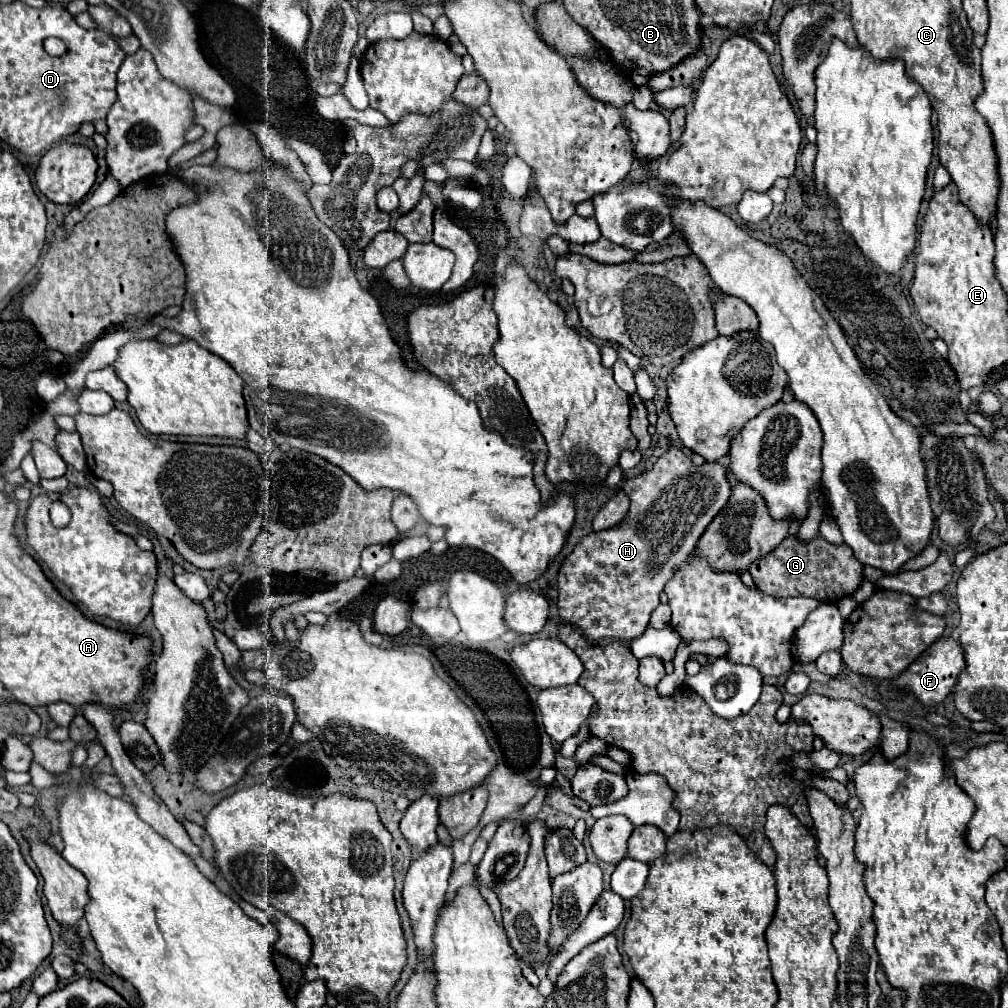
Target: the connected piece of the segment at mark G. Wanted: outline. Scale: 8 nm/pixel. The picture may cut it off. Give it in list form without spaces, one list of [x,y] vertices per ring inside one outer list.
[[[786,536],[772,554],[752,562],[748,568],[756,588],[776,598],[804,596],[817,599],[823,603],[838,602],[844,596],[854,594],[864,578],[864,566],[852,554],[848,544],[834,546],[822,536],[812,538],[810,542],[800,542],[798,536]]]

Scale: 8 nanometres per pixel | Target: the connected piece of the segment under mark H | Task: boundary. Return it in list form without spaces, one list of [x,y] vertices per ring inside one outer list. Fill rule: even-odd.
[[[670,448],[670,450],[666,450],[666,452],[658,458],[658,462],[654,464],[654,468],[652,468],[650,472],[644,472],[644,474],[640,474],[640,476],[628,480],[628,482],[624,484],[624,492],[626,492],[628,498],[630,498],[630,512],[628,512],[626,520],[624,520],[622,524],[618,524],[616,528],[610,528],[610,530],[604,530],[604,532],[592,532],[592,534],[588,534],[586,538],[582,538],[582,542],[574,548],[574,552],[572,552],[572,554],[566,558],[566,562],[562,564],[562,570],[560,570],[560,574],[558,574],[558,588],[560,588],[558,612],[560,612],[560,618],[566,620],[566,622],[572,622],[574,626],[578,626],[578,628],[586,634],[586,638],[588,638],[590,642],[594,642],[594,644],[600,644],[602,638],[614,638],[614,640],[624,640],[624,642],[630,642],[630,640],[638,638],[638,636],[648,628],[650,614],[652,614],[652,610],[658,606],[658,602],[660,602],[660,592],[664,590],[666,582],[672,578],[674,568],[676,568],[678,564],[682,564],[684,560],[688,560],[688,556],[690,556],[692,550],[696,548],[696,542],[698,542],[700,534],[708,528],[708,524],[712,522],[712,518],[714,518],[714,516],[722,510],[722,506],[728,502],[732,488],[730,488],[730,482],[728,482],[728,476],[726,476],[726,474],[728,474],[726,466],[722,466],[722,464],[718,464],[718,462],[704,462],[702,466],[694,466],[692,460],[690,460],[690,456],[686,456],[686,454],[684,454],[682,450],[678,450],[678,448]]]

